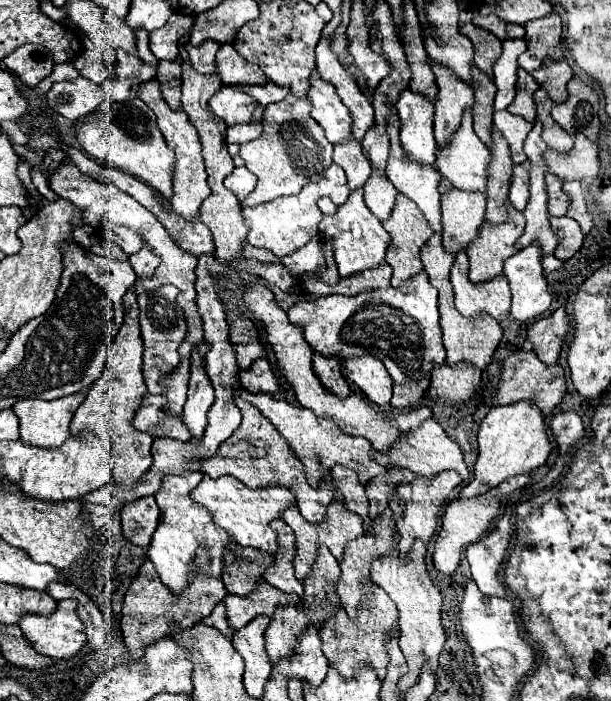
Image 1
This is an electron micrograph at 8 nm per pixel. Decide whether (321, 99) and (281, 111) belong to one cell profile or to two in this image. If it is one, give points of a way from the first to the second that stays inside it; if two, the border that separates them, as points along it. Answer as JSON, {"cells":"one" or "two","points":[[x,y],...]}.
{"cells":"two","points":[[307,95],[311,102],[310,116],[324,129],[325,137],[333,145]]}

